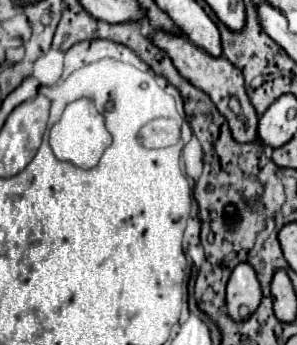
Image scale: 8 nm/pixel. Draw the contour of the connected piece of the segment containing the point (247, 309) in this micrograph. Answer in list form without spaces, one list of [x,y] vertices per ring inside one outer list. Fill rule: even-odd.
[[[238,264],[226,286],[226,308],[234,322],[242,322],[254,314],[262,298],[256,272],[250,264]]]

